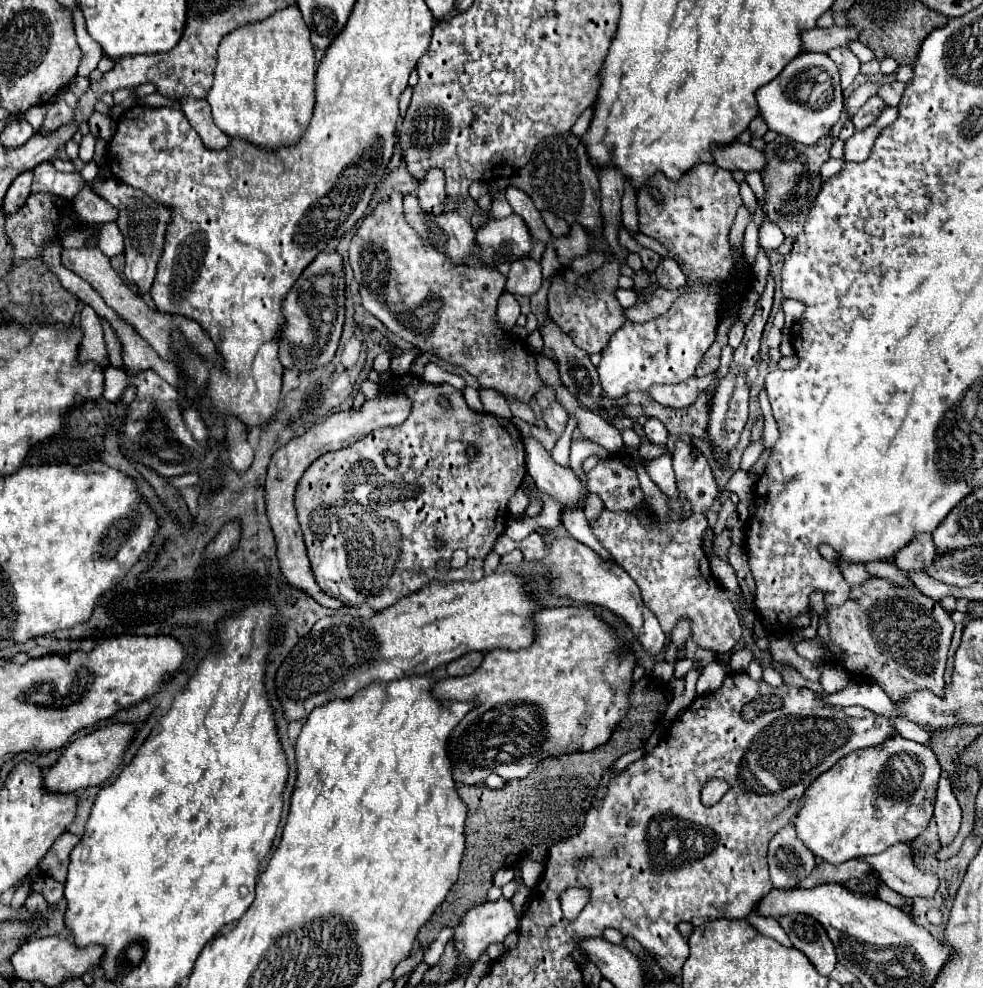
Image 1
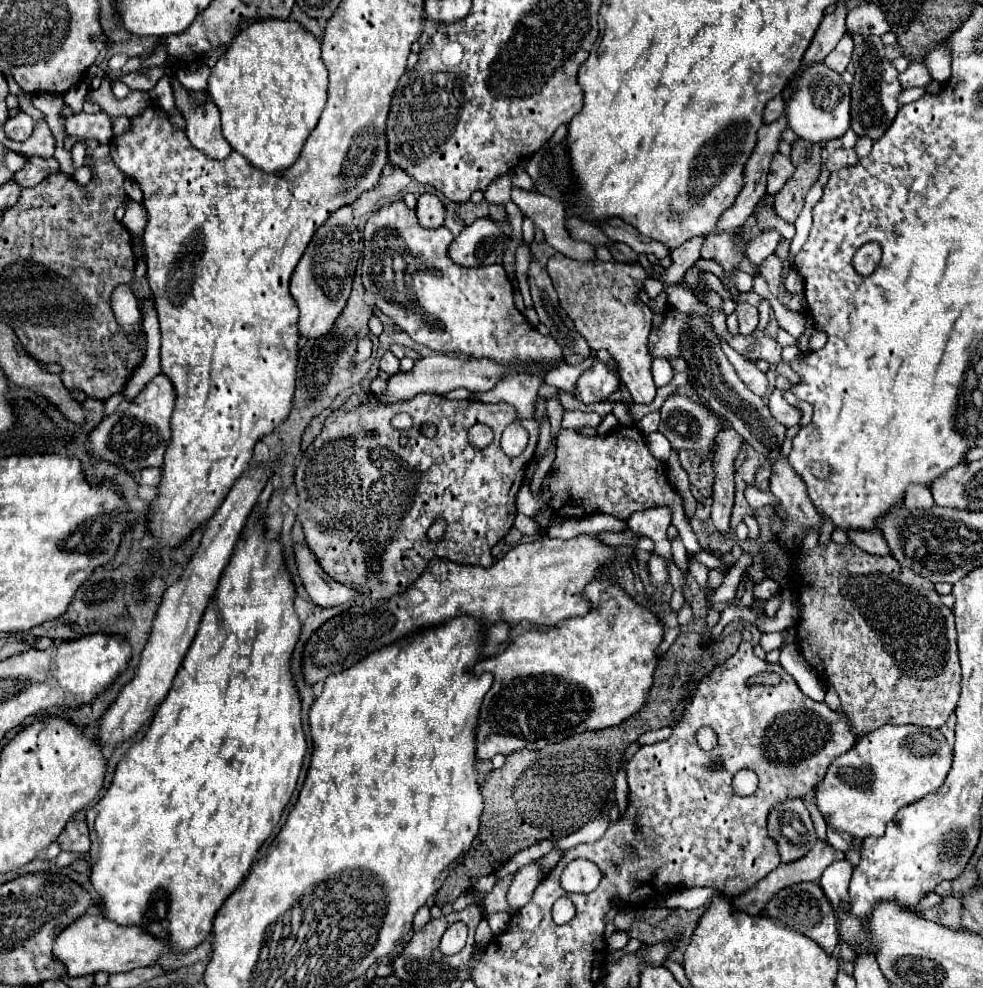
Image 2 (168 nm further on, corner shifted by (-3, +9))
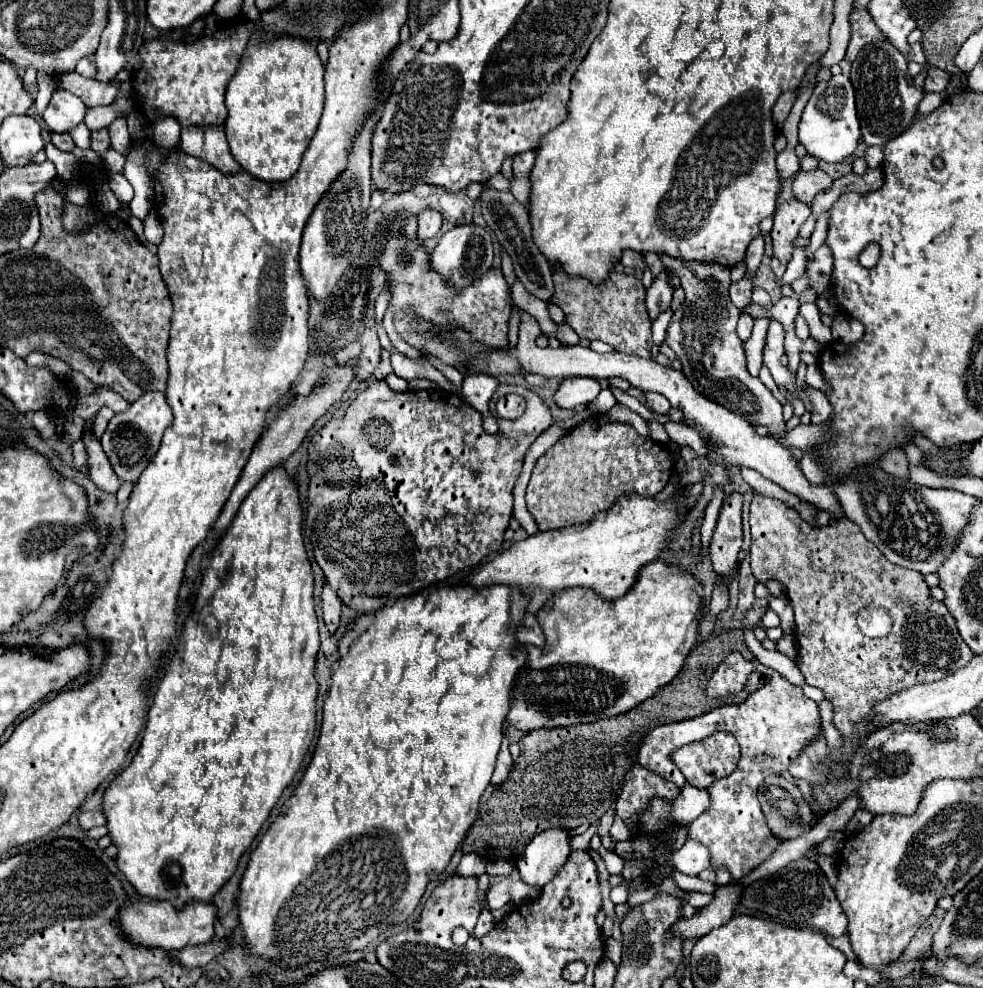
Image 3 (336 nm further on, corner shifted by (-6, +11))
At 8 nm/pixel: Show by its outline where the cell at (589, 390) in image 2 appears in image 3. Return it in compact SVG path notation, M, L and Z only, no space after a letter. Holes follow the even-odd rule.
M568 377L562 379L554 393L554 401L562 409L574 409L576 405L590 403L600 393L600 385L590 377Z

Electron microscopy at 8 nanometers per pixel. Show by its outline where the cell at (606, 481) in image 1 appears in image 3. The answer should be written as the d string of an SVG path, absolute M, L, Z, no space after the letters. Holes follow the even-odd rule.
M592 415L536 461L526 491L528 511L540 531L588 523L594 513L610 509L626 493L644 497L660 493L670 479L672 465L662 443L640 437L632 425L610 421L608 415Z

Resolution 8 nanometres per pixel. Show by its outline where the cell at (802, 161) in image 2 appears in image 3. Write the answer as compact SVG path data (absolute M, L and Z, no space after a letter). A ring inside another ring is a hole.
M798 199L782 201L774 213L774 227L772 227L772 245L774 257L786 265L792 259L794 241L798 237L800 225L808 219L810 207Z

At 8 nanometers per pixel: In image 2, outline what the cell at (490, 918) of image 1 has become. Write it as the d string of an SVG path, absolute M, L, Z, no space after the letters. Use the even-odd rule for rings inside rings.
M533 861L517 871L517 875L509 887L509 893L507 893L507 903L511 907L511 915L515 915L523 905L527 905L527 901L531 899L531 895L541 879L543 879L543 875L539 871L539 865Z

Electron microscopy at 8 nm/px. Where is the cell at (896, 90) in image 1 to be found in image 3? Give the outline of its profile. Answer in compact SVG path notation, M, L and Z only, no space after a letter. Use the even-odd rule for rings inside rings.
M930 69L928 77L926 77L926 83L924 83L924 89L940 93L940 91L944 91L948 87L948 83L950 83L950 73L948 71Z

